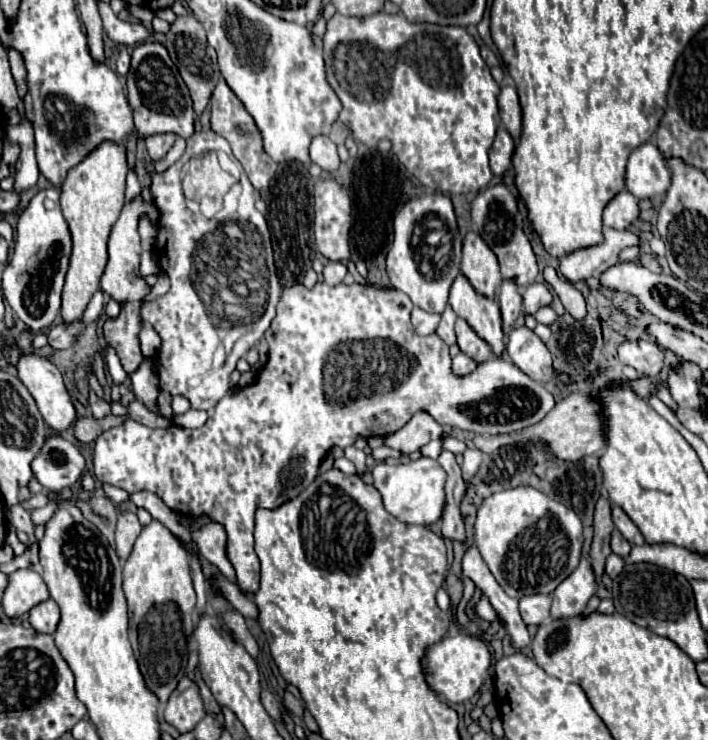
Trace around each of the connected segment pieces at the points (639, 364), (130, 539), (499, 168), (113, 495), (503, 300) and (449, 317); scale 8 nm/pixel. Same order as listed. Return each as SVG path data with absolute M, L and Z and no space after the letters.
M640 340L638 344L634 342L624 342L618 348L620 362L636 368L636 372L646 374L646 376L656 376L662 370L664 364L664 352L658 344Z
M122 512L118 516L118 526L116 526L116 550L122 558L130 556L130 550L140 534L142 526L138 522L138 516L134 512Z
M504 126L498 128L498 134L494 138L494 144L490 148L490 168L494 174L504 174L512 164L512 152L514 152L514 140L506 132Z
M104 484L104 492L106 492L106 496L108 496L112 502L116 502L116 504L122 504L122 502L128 502L128 500L130 500L130 494L128 494L128 492L124 492L124 490L120 490L120 488L114 488L114 486L110 486L110 484Z
M506 280L502 284L502 292L500 292L498 302L500 302L500 314L502 314L502 330L504 330L504 336L508 336L516 318L524 310L522 296L518 296L518 286L514 280Z
M446 306L446 310L442 312L442 320L440 320L440 324L438 324L438 330L436 330L436 334L438 334L446 344L456 344L454 320L456 320L454 310L450 310L450 306Z

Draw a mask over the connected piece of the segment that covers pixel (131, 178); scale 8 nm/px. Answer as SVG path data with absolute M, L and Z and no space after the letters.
M130 172L126 178L126 202L130 202L130 198L136 198L140 194L140 182L136 178L136 172Z

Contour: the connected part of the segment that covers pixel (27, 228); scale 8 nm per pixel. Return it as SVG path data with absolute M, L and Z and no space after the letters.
M58 188L40 190L30 200L28 208L20 214L16 226L14 254L2 276L2 292L6 302L34 334L48 328L60 312L60 292L64 286L64 276L72 250L70 230L62 216L58 196Z

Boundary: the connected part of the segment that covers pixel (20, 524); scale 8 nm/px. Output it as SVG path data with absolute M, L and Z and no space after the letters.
M16 505L11 508L9 521L13 524L16 530L24 530L29 538L26 546L32 546L36 538L34 535L34 525L32 523L30 513L24 510L22 506Z

